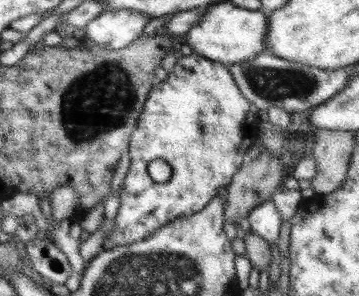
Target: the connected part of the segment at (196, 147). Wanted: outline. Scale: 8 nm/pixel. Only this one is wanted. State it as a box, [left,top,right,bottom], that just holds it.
[102,51,261,250]

